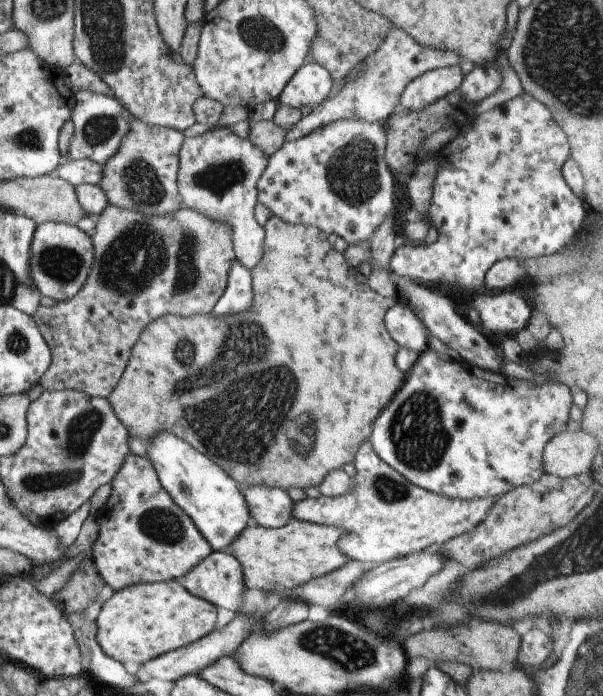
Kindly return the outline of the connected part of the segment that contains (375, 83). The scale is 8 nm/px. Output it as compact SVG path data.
M393 29L387 34L379 48L364 61L357 63L342 79L340 86L334 88L326 100L313 106L312 112L300 119L288 132L286 141L296 140L305 134L342 119L362 119L365 121L383 121L399 106L404 89L416 77L436 69L459 66L461 54L450 49L436 49L416 42L403 30Z

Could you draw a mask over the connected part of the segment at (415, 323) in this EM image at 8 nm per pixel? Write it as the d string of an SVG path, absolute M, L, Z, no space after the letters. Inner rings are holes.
M397 302L385 316L385 327L400 347L409 348L416 355L430 348L429 332L419 313L408 302Z

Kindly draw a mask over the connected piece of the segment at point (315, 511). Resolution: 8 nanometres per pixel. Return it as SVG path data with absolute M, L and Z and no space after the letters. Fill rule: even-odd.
M366 439L359 446L353 463L356 474L351 477L353 485L348 492L335 497L320 495L318 498L306 497L302 500L292 501L293 509L291 511L294 519L341 528L344 534L339 538L339 549L347 555L348 559L358 559L370 566L379 565L395 556L406 557L419 553L432 545L443 545L451 538L472 530L487 517L492 505L495 504L495 497L448 498L412 484L381 458L378 458L370 439Z

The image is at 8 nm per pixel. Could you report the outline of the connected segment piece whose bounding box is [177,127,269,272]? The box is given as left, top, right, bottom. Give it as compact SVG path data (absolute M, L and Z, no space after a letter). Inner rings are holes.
M216 127L194 138L185 138L179 152L177 189L182 204L197 210L215 221L226 223L232 230L235 258L252 272L262 256L265 230L255 219L259 178L268 164L268 157L249 139L243 139L230 127Z

